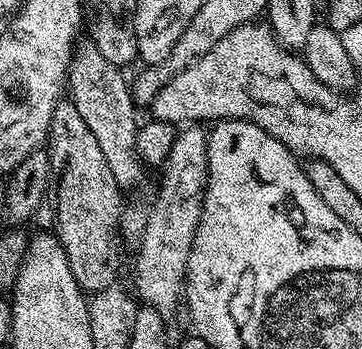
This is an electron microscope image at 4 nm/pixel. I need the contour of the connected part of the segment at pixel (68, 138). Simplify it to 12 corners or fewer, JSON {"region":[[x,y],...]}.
{"region":[[73,101],[44,148],[83,294],[115,284],[124,193]]}

